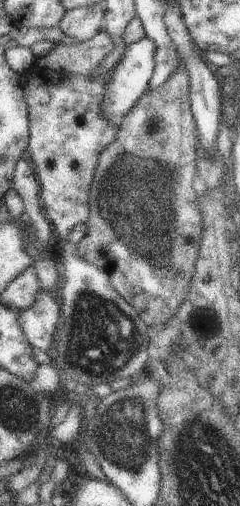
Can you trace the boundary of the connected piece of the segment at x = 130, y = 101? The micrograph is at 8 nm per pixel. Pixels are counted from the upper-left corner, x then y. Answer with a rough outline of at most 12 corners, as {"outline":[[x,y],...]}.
{"outline":[[154,39],[129,46],[115,67],[103,114],[119,125],[150,91]]}

